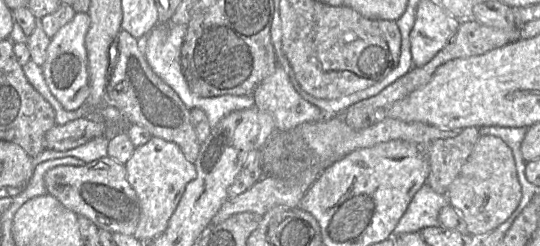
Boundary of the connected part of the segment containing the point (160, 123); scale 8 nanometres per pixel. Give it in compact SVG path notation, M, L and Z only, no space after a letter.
M121 29L116 40L117 59L106 86L106 105L117 108L130 125L147 129L151 136L176 143L186 159L195 163L201 143L191 122L190 109L148 64L141 41Z

